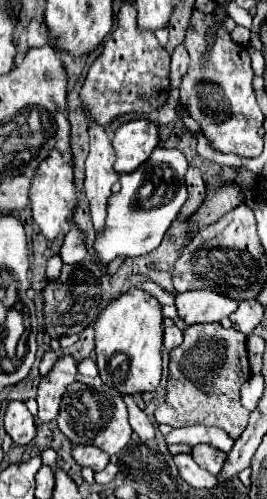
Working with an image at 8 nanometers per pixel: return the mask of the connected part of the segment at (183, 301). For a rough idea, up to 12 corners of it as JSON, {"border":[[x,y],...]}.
{"border":[[212,290],[176,294],[178,316],[190,326],[220,322],[236,300]]}

